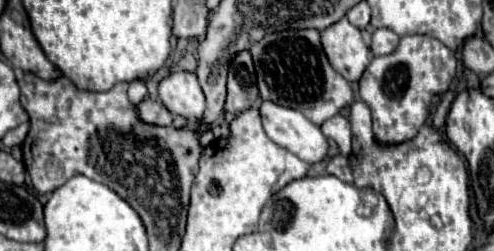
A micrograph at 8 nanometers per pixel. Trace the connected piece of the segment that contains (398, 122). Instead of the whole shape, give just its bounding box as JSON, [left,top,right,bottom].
[358,35,456,145]

